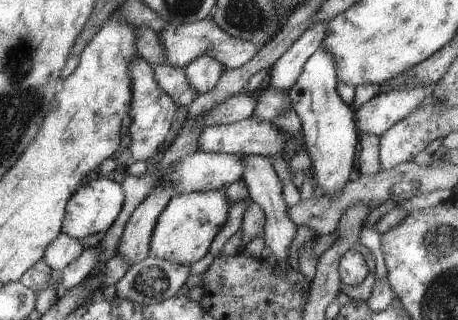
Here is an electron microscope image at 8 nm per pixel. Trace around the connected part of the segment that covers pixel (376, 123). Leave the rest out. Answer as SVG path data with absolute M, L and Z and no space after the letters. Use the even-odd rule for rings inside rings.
M434 84L407 89L394 89L389 93L379 93L368 103L357 109L355 125L359 133L370 133L380 138L390 127L414 113L414 109L432 96Z

